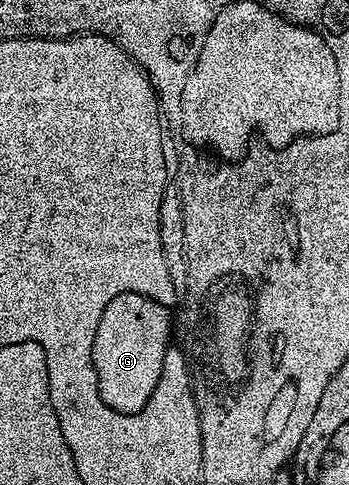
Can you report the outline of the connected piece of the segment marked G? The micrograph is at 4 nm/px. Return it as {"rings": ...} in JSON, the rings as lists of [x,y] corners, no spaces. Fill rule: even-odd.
{"rings":[[[124,292],[116,295],[102,311],[98,328],[94,335],[94,359],[100,375],[102,395],[110,405],[122,411],[134,412],[138,407],[145,407],[150,393],[157,386],[165,365],[165,355],[170,352],[170,341],[173,330],[168,323],[173,314],[165,305],[156,300],[146,299],[134,292]],[[150,307],[158,309],[156,317],[150,323]]]}

